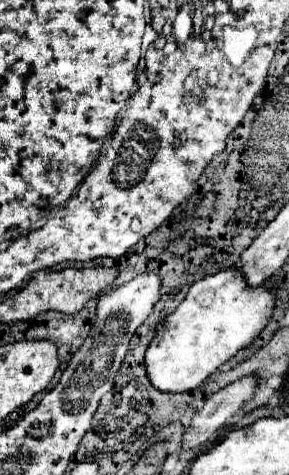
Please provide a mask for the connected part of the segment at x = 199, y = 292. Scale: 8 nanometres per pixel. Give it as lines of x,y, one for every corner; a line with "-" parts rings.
234,268
198,280
192,284
184,302
156,330
146,350
144,366
150,384
160,392
190,392
198,388
220,368
220,364
260,336
272,310
272,288
250,288
244,282
244,276

